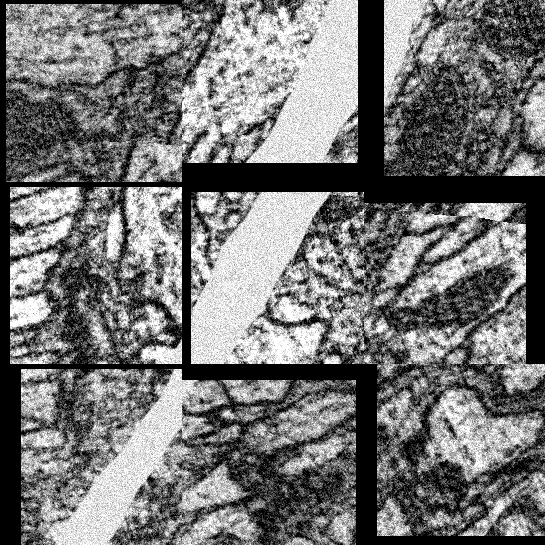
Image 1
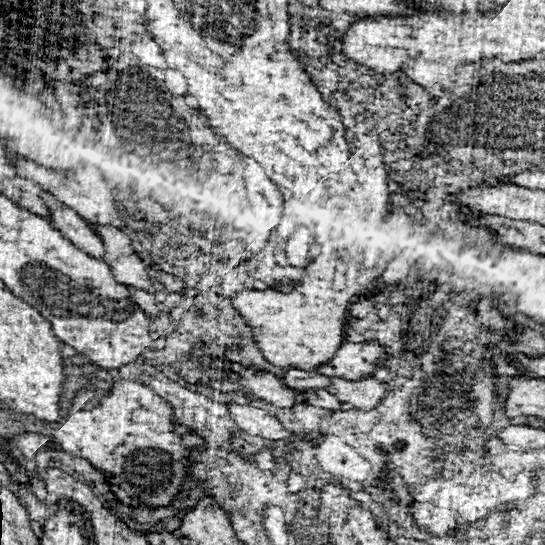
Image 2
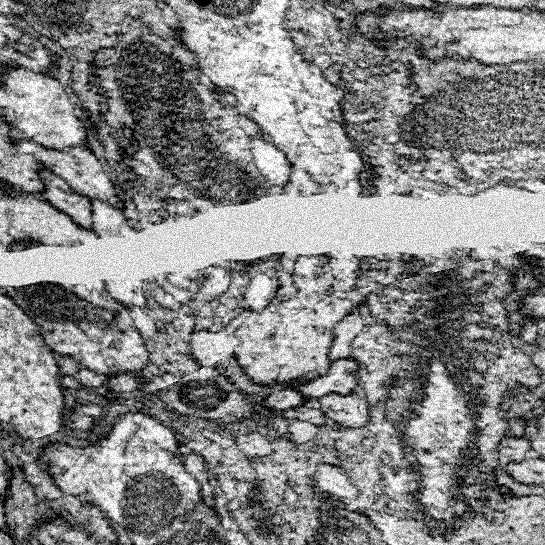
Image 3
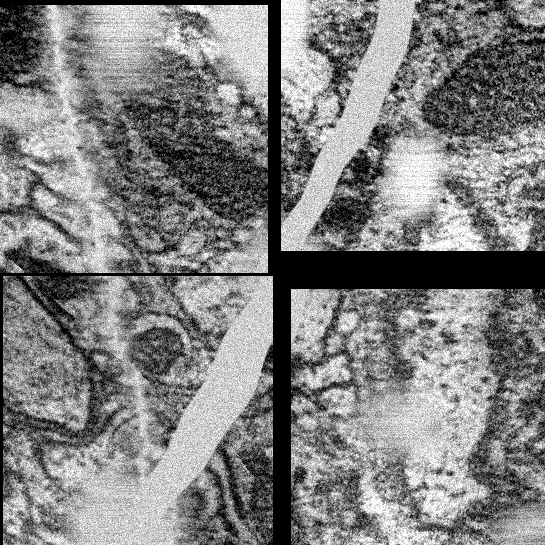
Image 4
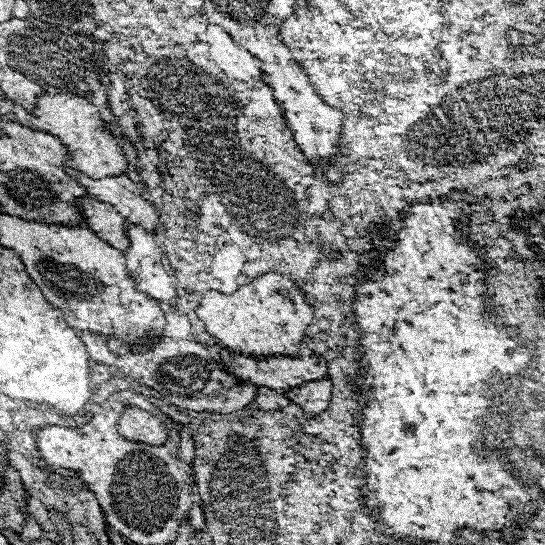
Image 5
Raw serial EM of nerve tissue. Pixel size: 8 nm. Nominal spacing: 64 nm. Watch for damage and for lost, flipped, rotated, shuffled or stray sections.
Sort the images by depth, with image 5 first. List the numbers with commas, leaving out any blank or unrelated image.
5, 4, 3, 2, 1

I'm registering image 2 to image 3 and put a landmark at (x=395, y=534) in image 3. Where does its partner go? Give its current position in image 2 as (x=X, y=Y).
(x=399, y=508)

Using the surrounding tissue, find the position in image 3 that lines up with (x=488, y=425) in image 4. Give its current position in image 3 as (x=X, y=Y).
(x=484, y=445)

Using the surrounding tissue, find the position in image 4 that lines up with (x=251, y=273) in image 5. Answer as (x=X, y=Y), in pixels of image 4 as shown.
(x=217, y=250)

